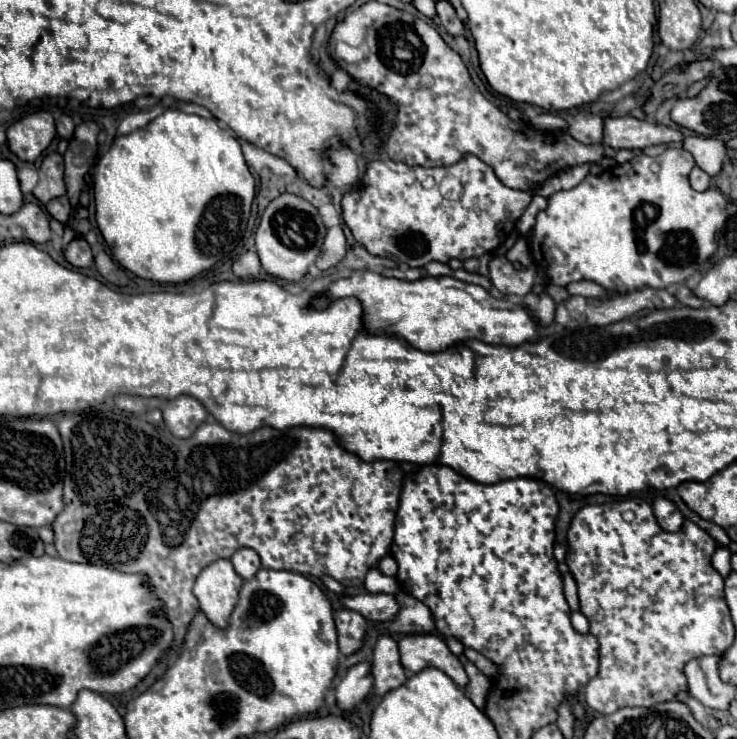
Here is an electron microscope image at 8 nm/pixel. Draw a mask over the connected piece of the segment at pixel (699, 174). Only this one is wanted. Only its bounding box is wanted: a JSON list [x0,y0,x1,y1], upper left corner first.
[690,167,710,191]

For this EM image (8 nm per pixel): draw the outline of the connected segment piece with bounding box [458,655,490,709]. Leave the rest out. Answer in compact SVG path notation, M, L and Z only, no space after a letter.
M460 655L458 657L460 659L460 663L464 665L464 669L466 669L466 673L468 673L468 685L466 685L466 689L464 689L464 693L466 693L466 697L478 707L478 709L482 709L484 705L486 705L486 695L488 695L488 691L490 691L490 679L484 675L484 673L480 673L478 669L476 669L476 665L472 663L472 661L468 661L464 655Z

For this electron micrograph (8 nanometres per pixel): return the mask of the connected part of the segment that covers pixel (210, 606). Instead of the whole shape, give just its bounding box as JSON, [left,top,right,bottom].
[194,559,242,627]

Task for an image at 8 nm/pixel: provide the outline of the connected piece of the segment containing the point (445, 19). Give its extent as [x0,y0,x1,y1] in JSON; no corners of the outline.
[436,1,464,37]

